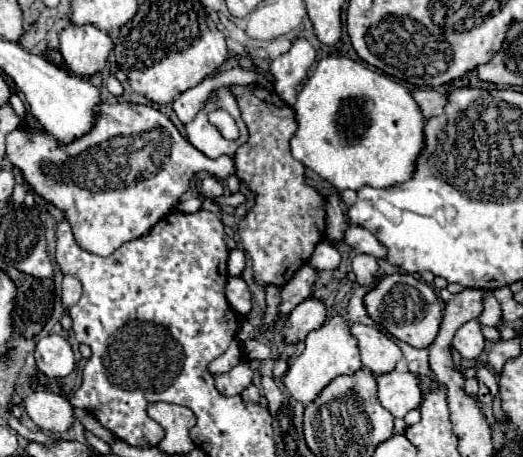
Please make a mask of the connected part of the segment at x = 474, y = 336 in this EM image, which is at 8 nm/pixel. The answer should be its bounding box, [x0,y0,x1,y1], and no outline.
[452,320,484,360]

